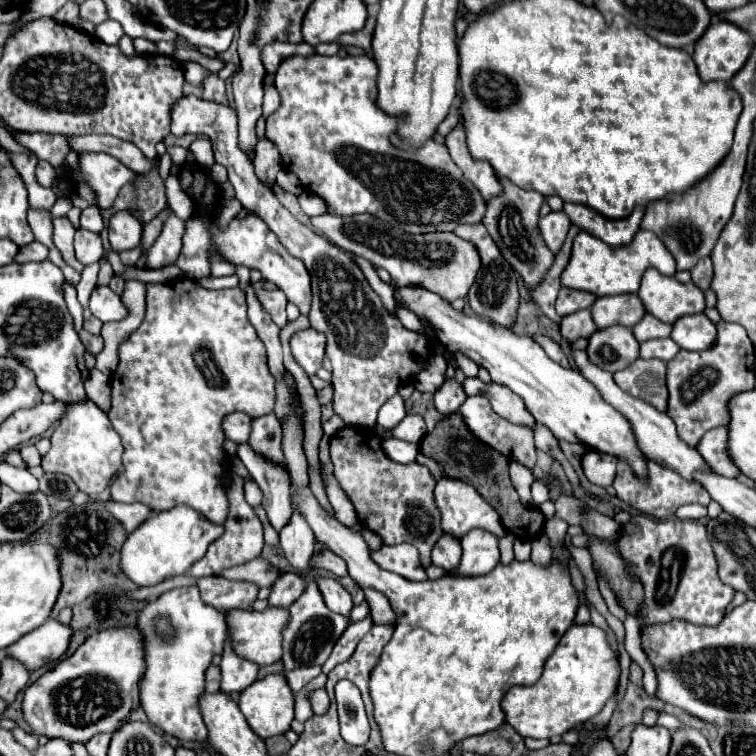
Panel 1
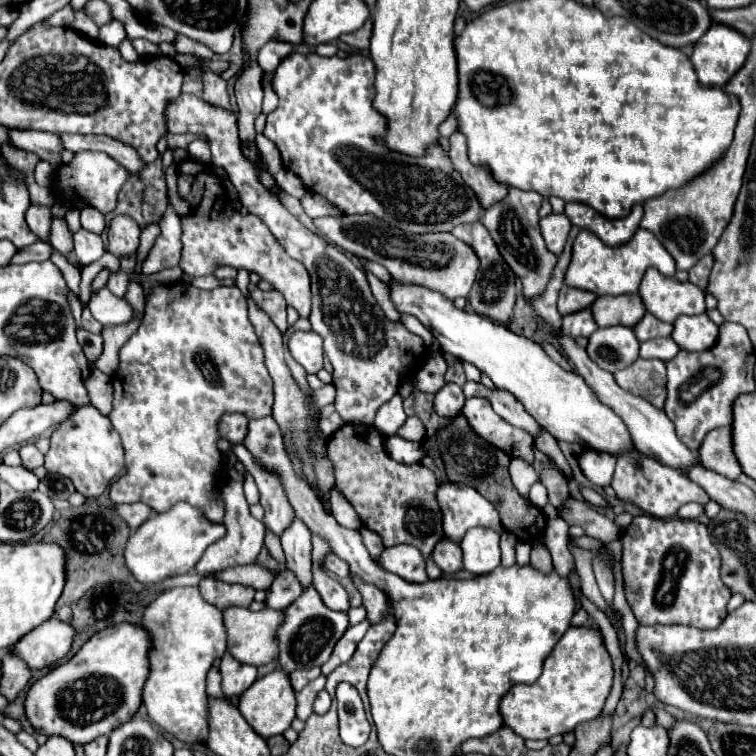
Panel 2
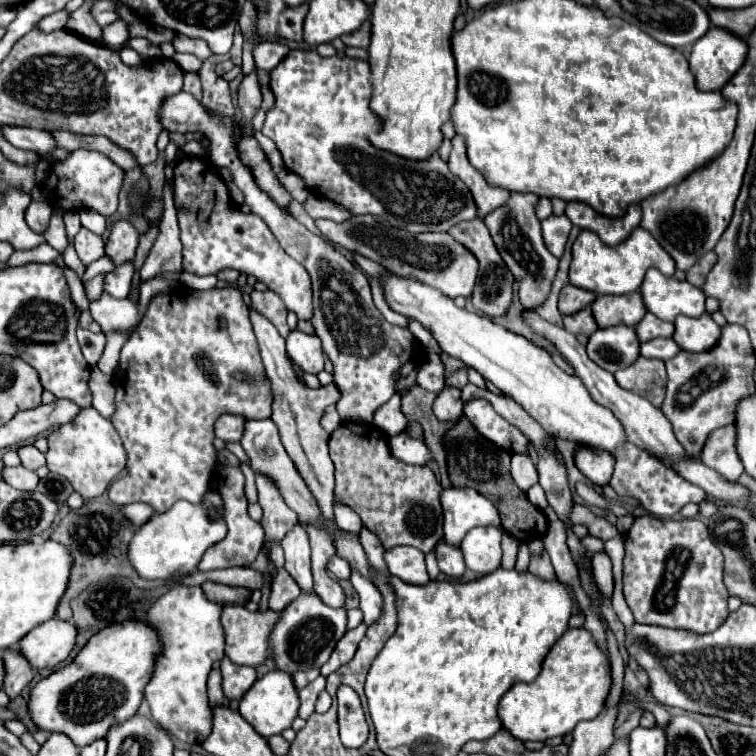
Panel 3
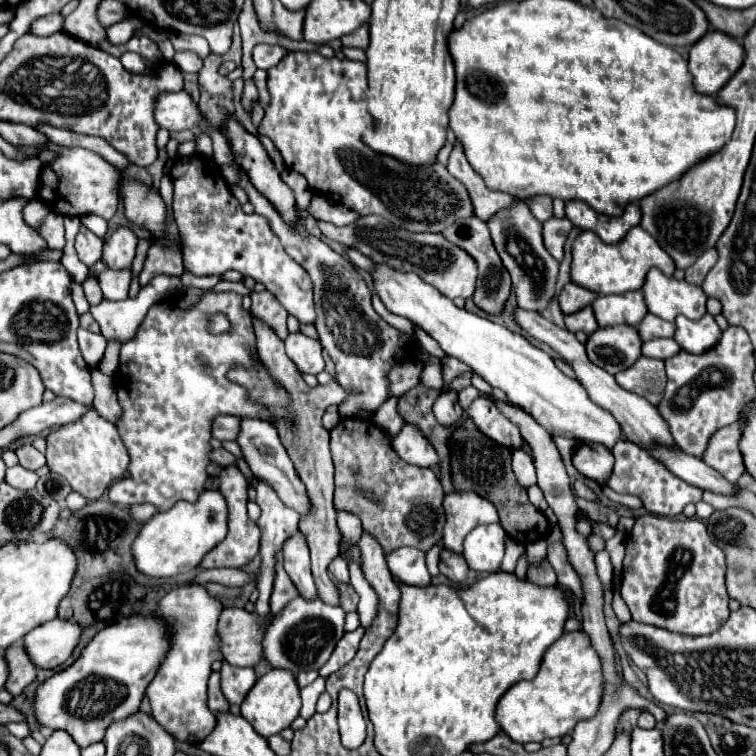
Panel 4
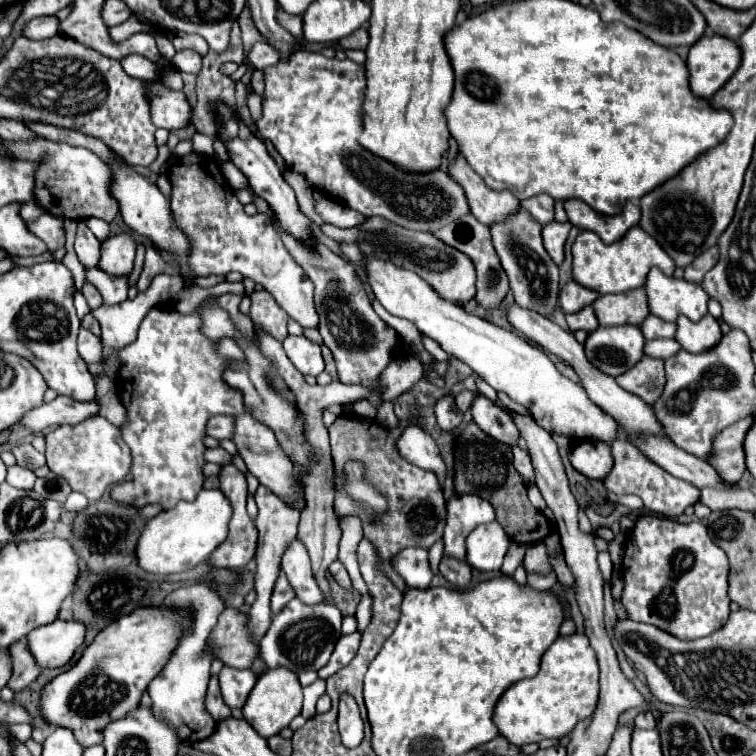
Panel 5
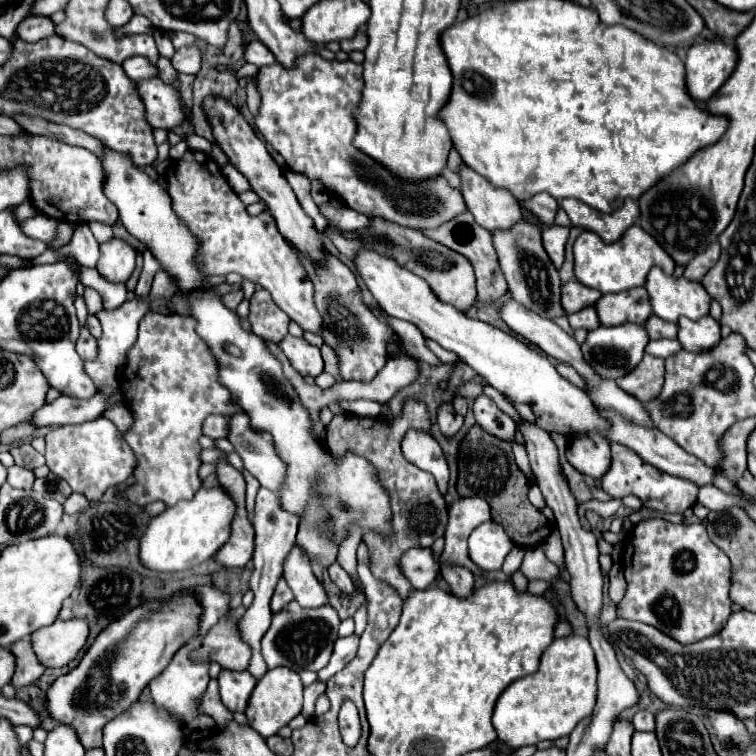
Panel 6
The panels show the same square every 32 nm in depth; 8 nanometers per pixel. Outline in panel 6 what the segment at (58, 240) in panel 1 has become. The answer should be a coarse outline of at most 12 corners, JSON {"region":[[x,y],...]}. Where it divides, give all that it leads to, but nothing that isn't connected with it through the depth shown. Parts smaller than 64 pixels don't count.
{"region":[[44,214],[20,222],[30,238],[50,242],[58,220]]}

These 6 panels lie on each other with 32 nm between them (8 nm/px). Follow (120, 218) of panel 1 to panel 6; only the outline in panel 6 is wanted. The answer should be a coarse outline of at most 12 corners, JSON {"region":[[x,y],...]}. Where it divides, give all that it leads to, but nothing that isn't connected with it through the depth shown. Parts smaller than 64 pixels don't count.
{"region":[[120,238],[100,246],[96,270],[108,282],[126,282],[136,250]]}

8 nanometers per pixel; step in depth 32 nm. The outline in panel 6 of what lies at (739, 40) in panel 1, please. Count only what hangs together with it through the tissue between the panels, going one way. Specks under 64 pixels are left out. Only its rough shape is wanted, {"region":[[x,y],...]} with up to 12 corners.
{"region":[[698,40],[686,54],[688,96],[708,102],[736,66],[736,48]]}

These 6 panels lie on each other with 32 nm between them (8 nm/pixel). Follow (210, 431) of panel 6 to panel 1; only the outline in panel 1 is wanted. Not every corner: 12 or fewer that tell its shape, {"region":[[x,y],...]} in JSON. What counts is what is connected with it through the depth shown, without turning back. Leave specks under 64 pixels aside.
{"region":[[228,414],[224,436],[236,444],[248,442],[248,414]]}

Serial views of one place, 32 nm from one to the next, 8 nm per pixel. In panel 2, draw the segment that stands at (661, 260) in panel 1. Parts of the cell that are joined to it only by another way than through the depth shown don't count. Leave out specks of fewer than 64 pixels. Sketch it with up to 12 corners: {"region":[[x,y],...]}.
{"region":[[638,228],[610,248],[582,230],[566,284],[632,294],[650,266],[676,272],[672,256]]}

